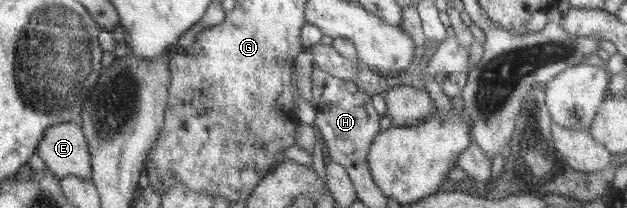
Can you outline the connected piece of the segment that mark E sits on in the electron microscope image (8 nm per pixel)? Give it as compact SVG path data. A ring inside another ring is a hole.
M67 121L50 127L39 142L37 152L49 171L59 179L75 176L92 180L91 154L81 121Z

